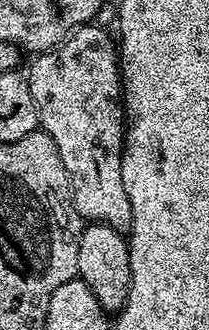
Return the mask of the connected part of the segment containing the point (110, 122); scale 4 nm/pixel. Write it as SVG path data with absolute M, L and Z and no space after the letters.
M97 24L83 26L61 45L34 58L27 69L31 100L35 100L40 129L59 148L73 192L73 206L86 223L101 222L122 232L132 230L131 200L127 200L121 171L125 123L119 46L114 35L112 38Z

